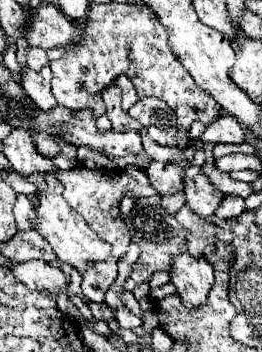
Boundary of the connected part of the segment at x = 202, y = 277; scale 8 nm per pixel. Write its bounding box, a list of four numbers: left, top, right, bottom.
[170,247,214,311]

